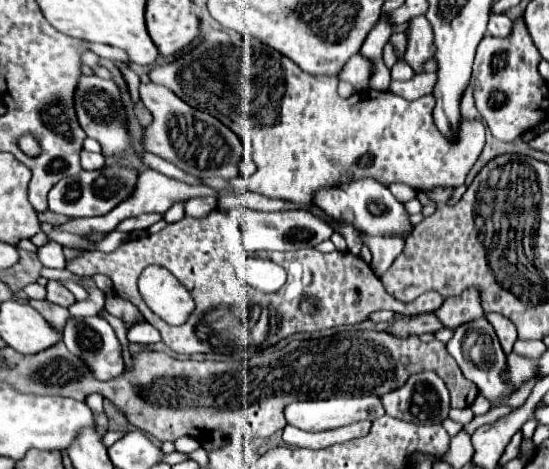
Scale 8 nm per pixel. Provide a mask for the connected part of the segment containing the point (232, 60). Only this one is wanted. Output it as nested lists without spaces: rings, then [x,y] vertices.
[[[211,30],[195,48],[183,52],[173,62],[151,68],[149,76],[151,82],[167,86],[191,108],[209,112],[221,120],[247,146],[251,146],[257,172],[249,180],[243,176],[233,178],[229,186],[235,194],[257,192],[267,198],[311,204],[313,192],[341,184],[351,176],[373,176],[385,186],[403,182],[421,192],[439,186],[457,188],[465,182],[467,172],[485,146],[485,126],[479,120],[461,118],[457,136],[443,136],[433,122],[433,94],[421,96],[417,100],[405,100],[393,92],[377,92],[369,88],[359,90],[349,98],[341,98],[337,94],[337,76],[307,74],[281,52],[261,44],[259,40],[247,42],[237,32]]]

